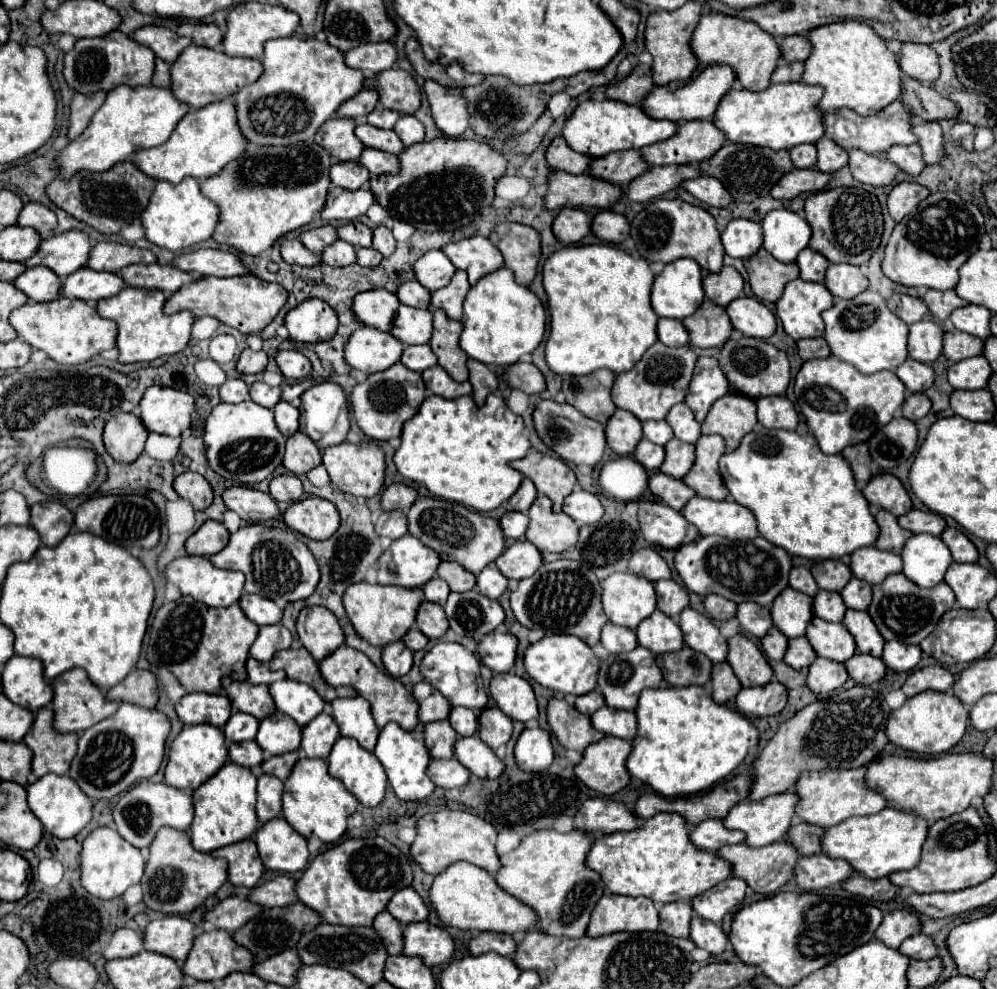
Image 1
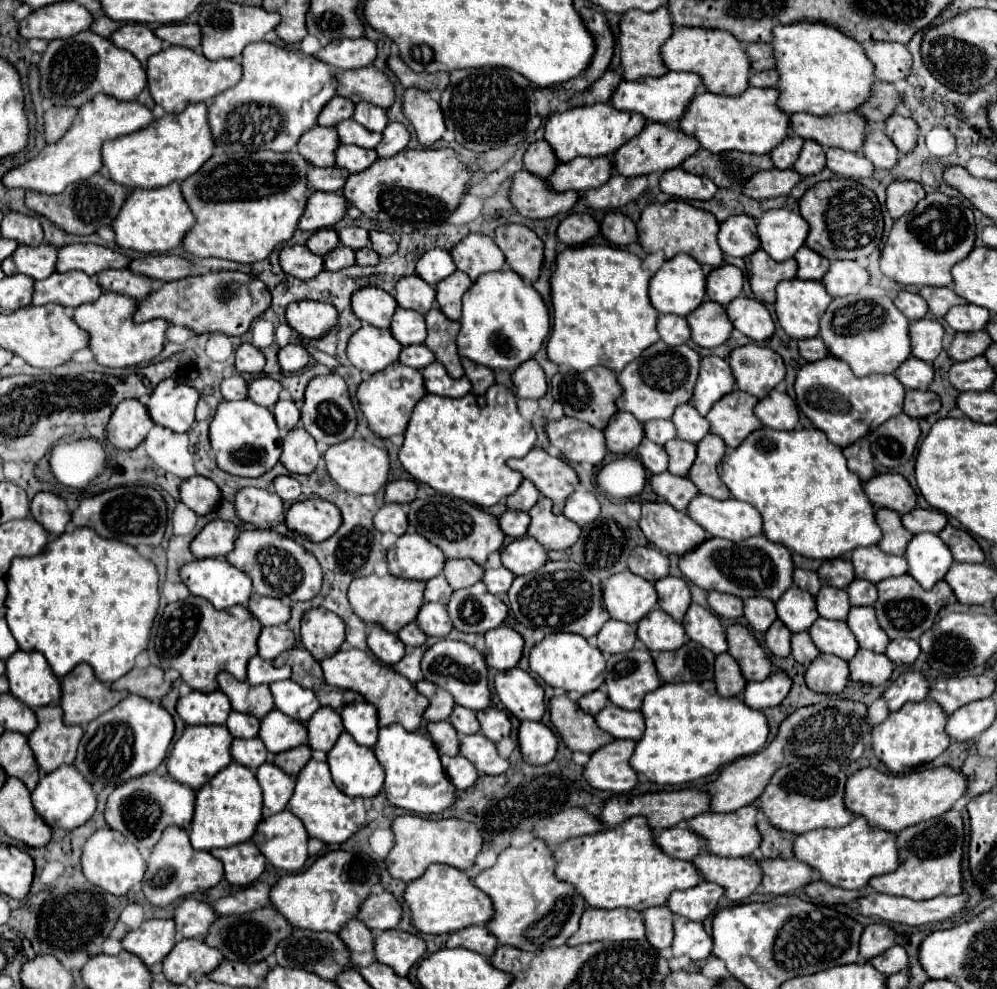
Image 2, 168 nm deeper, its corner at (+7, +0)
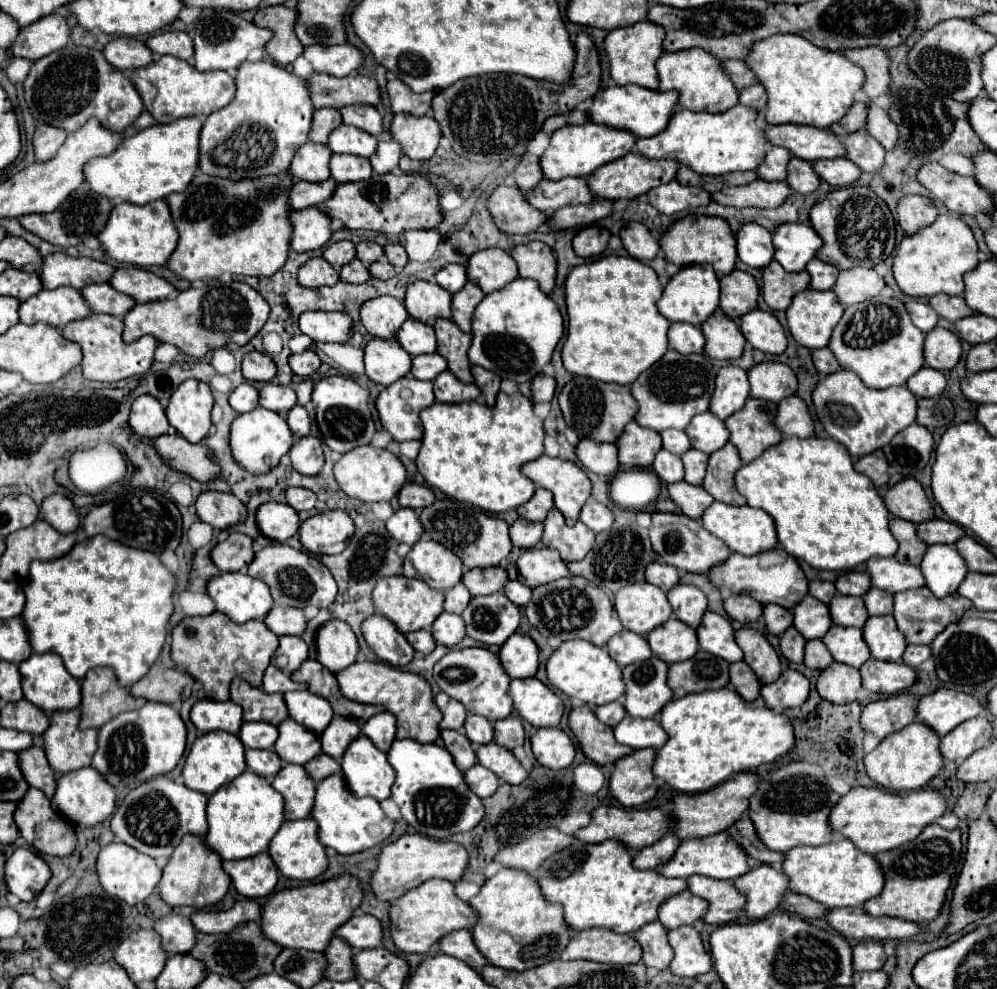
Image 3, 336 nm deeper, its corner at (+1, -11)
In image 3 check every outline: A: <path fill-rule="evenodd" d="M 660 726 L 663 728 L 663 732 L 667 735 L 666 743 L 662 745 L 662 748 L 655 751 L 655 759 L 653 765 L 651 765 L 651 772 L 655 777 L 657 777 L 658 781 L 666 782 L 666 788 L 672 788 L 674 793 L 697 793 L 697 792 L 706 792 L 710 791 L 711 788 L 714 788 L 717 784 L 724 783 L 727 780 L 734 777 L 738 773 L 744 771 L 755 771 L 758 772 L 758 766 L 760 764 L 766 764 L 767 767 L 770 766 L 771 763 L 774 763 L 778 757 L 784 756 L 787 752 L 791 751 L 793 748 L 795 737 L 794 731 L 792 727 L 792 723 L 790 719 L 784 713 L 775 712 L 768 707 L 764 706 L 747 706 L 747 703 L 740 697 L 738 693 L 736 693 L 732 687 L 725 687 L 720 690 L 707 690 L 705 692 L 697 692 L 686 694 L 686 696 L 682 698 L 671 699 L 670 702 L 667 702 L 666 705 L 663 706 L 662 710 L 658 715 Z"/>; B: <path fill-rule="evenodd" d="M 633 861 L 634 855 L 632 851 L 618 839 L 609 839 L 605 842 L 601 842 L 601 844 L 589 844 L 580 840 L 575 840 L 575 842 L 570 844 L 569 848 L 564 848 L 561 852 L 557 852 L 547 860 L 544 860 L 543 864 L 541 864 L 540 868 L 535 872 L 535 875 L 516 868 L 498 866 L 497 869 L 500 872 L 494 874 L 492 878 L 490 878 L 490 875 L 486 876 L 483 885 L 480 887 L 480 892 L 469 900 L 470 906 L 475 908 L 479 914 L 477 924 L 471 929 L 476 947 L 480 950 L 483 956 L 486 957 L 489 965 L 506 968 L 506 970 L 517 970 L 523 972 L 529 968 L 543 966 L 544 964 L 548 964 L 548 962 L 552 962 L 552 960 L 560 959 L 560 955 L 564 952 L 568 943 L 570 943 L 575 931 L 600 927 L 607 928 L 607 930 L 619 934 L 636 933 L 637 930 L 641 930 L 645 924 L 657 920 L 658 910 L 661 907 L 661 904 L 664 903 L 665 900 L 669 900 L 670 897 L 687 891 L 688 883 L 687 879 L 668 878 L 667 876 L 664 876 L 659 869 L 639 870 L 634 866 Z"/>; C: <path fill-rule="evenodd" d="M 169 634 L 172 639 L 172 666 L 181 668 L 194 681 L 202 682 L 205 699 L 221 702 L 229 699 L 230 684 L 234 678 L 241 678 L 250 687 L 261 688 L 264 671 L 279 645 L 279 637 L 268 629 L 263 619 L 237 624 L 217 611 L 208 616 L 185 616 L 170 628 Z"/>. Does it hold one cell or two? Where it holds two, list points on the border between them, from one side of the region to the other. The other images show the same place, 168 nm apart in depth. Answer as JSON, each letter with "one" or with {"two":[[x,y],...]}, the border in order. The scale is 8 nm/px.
{"A":"one","B":{"two":[[535,875],[543,895],[562,906],[563,918],[574,931]]},"C":"one"}

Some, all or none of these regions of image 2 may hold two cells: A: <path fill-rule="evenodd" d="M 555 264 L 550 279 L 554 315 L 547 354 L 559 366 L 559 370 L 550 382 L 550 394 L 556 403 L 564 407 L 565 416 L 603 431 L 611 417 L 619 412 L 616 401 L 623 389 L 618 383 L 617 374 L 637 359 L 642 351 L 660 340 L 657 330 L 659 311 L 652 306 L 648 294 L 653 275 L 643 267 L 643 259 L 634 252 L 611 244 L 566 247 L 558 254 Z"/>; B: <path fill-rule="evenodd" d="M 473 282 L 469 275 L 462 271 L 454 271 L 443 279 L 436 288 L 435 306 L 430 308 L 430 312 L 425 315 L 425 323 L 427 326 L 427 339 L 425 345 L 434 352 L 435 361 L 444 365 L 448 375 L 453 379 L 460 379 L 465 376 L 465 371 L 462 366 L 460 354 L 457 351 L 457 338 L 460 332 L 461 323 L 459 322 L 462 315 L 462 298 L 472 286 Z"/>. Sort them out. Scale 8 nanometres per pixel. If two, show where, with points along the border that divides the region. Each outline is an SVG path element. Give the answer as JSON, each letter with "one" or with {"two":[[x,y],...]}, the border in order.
{"A":{"two":[[559,366],[563,364],[578,370],[584,370],[594,365],[602,365],[617,373]]},"B":{"two":[[436,304],[446,316],[458,321]]}}

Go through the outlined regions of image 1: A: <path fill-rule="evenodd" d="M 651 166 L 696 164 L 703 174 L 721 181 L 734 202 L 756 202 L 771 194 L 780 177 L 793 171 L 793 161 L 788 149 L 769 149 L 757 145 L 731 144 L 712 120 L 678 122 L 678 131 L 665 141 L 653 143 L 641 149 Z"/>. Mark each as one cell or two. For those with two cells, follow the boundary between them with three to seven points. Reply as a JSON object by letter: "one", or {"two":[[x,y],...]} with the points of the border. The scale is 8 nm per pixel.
{"A":{"two":[[727,141],[713,154],[699,165]]}}

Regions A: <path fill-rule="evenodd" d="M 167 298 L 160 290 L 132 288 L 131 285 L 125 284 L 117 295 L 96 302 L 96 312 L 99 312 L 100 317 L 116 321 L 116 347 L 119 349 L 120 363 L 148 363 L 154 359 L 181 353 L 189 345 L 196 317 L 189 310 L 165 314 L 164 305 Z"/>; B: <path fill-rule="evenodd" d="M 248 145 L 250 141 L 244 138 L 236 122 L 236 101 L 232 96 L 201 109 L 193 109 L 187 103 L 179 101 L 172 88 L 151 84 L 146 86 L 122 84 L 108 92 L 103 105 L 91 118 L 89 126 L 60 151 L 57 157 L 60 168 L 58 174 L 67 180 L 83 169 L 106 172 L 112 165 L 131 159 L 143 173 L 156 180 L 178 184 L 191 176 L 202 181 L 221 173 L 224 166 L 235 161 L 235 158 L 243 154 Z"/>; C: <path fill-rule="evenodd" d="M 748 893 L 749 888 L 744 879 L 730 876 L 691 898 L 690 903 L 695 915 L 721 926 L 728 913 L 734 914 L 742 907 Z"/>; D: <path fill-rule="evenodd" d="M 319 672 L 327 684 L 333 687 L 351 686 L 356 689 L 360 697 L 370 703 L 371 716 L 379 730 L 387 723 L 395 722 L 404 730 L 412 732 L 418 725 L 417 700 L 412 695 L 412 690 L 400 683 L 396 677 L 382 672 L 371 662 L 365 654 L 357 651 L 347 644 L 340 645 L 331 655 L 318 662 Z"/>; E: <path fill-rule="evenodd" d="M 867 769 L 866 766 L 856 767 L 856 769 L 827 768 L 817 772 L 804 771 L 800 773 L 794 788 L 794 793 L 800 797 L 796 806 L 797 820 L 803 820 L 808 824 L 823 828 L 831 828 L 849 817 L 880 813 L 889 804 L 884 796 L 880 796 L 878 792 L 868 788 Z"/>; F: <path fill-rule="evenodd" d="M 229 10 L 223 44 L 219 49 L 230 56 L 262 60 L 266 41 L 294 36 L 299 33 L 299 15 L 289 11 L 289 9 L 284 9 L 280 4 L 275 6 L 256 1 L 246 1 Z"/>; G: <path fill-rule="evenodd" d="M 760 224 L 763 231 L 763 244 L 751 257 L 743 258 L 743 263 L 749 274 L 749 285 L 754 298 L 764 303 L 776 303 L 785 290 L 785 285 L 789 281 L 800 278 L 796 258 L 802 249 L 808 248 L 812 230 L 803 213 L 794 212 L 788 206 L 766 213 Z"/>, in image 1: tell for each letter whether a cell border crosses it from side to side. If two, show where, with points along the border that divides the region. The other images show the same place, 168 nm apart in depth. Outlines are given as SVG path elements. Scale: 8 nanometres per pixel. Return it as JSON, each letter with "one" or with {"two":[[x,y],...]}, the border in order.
{"A":"one","B":{"two":[[191,107],[176,123],[165,140],[155,146],[137,150],[131,158]]},"C":"one","D":"one","E":"one","F":"one","G":{"two":[[761,246],[782,262],[795,262]]}}

